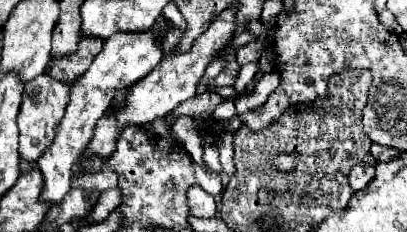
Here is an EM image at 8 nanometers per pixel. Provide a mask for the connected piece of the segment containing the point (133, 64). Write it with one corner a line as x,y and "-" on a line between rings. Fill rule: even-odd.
116,32
114,36
110,36
104,46
102,52
94,58
94,62
90,64
90,68
72,84
72,92
70,92
70,102
66,106
64,118
58,124
58,132
54,136
54,144
50,144
50,148
46,148
46,152
38,158
38,168
40,172
44,172
44,188
40,194
40,200
44,204
56,206
64,200
64,196
70,190
70,178
72,178
72,166
82,158
82,154
86,152
92,134
94,134
94,124
102,118
102,112
106,112
106,108
110,108
114,94
118,88
128,88
132,86
136,80
144,78
160,60
162,60
162,36
152,32
144,32
142,36
138,36
138,32

